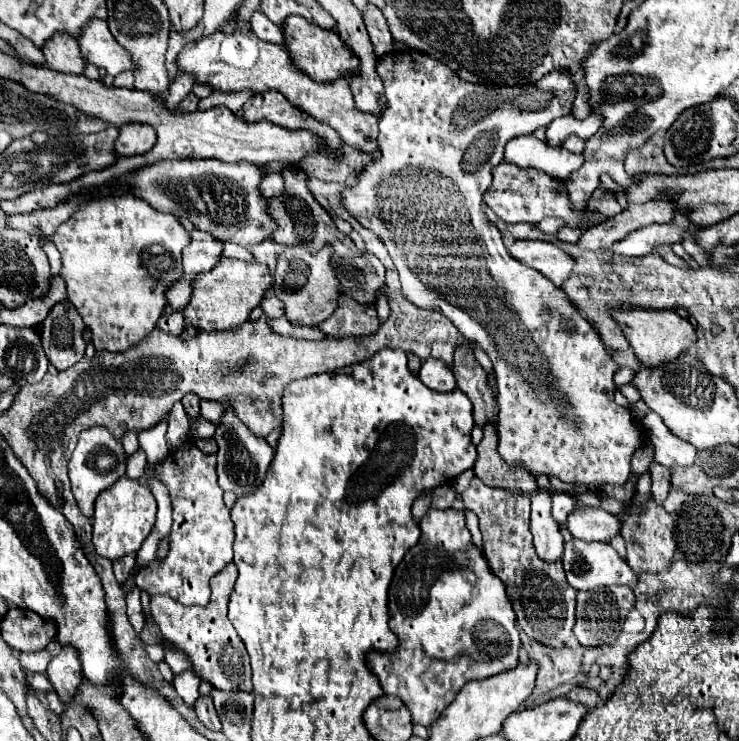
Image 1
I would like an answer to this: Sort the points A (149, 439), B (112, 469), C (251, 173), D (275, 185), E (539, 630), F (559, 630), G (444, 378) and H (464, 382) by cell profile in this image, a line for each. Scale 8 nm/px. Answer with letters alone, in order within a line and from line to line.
A
B
C
D
E F
G
H

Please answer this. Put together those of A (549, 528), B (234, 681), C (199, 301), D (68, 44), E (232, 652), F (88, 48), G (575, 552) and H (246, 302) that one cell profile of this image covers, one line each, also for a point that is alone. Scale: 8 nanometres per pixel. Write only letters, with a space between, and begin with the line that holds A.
A
B E
C H
D
F
G

